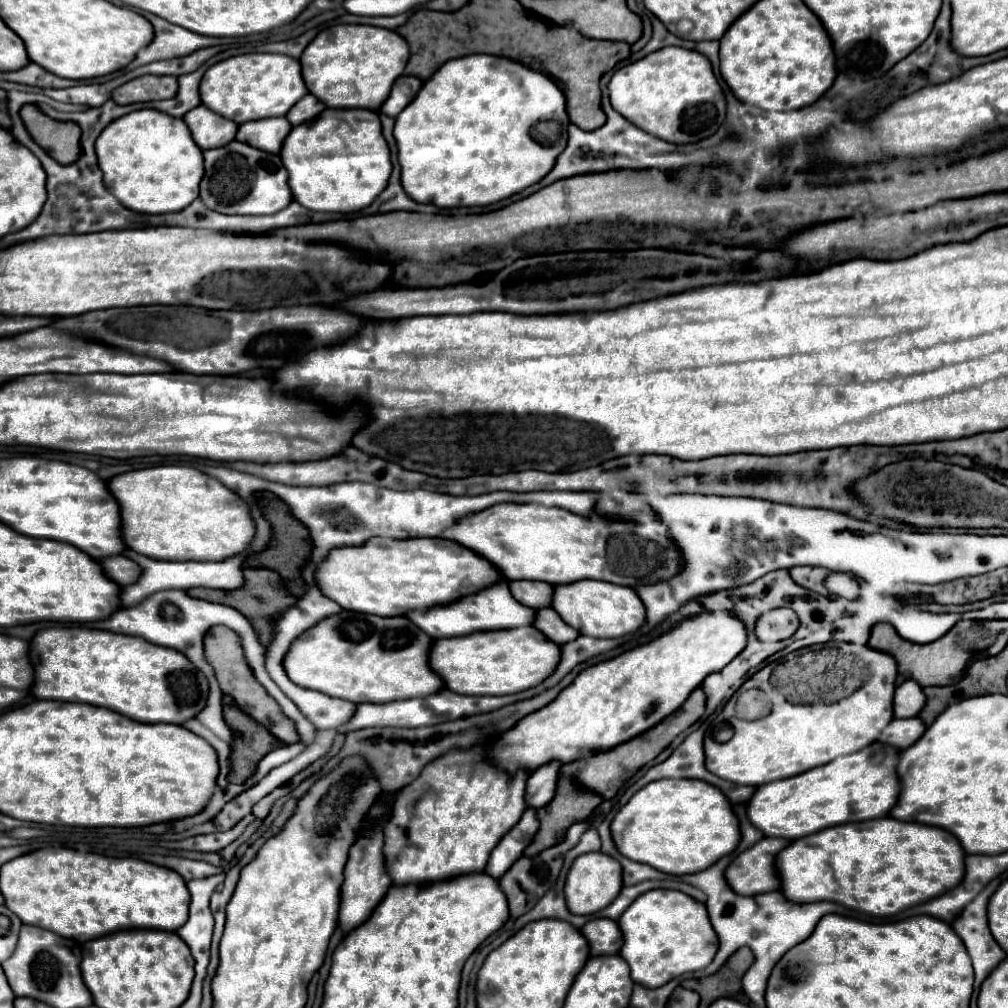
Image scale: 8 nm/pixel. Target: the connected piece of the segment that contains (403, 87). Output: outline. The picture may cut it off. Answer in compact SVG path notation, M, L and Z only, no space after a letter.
M408 75L398 77L396 83L392 85L392 91L390 91L386 103L382 103L380 111L388 117L396 117L416 97L420 87L422 87L422 81L418 77L408 77Z

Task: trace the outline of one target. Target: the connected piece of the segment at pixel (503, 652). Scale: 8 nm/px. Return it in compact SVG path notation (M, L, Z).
M518 627L502 631L474 633L470 637L452 637L434 641L430 649L430 667L444 679L446 689L466 695L514 695L540 685L554 665L558 665L558 645L542 637L538 629Z

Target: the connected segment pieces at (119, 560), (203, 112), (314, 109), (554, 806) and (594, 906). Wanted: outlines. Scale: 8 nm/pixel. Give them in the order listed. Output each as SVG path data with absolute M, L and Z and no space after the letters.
M114 555L114 557L106 557L100 561L106 575L116 581L118 585L126 587L126 585L132 585L140 579L140 565L134 563L132 559L124 557L124 555Z
M198 105L198 111L192 109L190 113L186 113L184 121L194 137L194 143L202 151L228 145L238 131L238 125L234 121L218 117L214 111L208 111L204 105Z
M308 93L306 97L302 97L302 101L298 101L298 103L294 105L294 109L290 109L290 113L286 115L286 119L288 119L292 125L300 125L300 123L304 123L304 121L314 119L314 117L316 117L318 113L322 113L324 109L326 109L326 105Z
M570 779L558 781L554 799L538 809L540 829L534 835L534 841L526 847L526 857L536 857L546 847L560 843L562 833L558 833L560 821L584 821L590 813L602 803L602 797L590 791L578 789Z
M594 851L594 853L584 853L572 863L566 877L564 895L572 913L592 915L610 905L620 893L620 889L622 889L622 865L614 857L606 857L606 853Z

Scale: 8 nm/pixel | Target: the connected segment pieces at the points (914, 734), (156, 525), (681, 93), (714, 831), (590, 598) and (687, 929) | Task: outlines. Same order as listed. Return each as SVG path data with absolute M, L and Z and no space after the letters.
M920 717L914 719L894 719L890 721L890 725L880 733L878 741L894 745L896 749L908 749L910 745L914 745L914 741L918 741L918 737L922 737L922 733L926 731L926 725Z
M158 465L108 481L122 507L126 547L162 561L224 561L250 547L256 523L242 497L194 467Z
M682 47L658 49L644 59L618 69L608 83L608 91L614 109L628 121L634 121L634 125L658 139L678 145L698 143L710 137L726 115L722 89L712 73L710 61L704 55Z
M660 779L642 787L614 817L612 837L624 857L672 875L698 873L702 869L708 869L720 857L730 855L742 839L738 817L732 811L730 799L718 787L698 779Z
M576 581L574 585L558 585L552 607L560 617L580 635L596 639L616 639L638 631L646 623L646 607L634 589L620 585L606 585L604 581Z
M654 889L640 895L618 919L624 935L620 955L626 959L632 979L650 989L666 985L684 973L708 967L718 953L718 935L714 933L706 905L674 889Z

